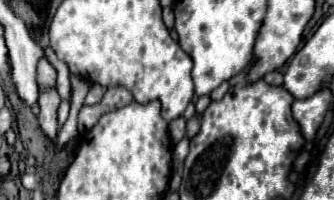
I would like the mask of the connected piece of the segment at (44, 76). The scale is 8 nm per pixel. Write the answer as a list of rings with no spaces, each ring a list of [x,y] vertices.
[[[46,58],[38,62],[38,84],[42,90],[48,86],[56,86],[56,70]]]

